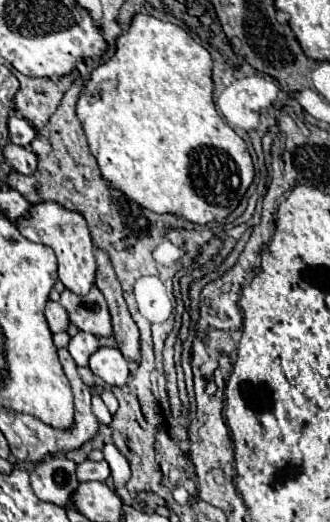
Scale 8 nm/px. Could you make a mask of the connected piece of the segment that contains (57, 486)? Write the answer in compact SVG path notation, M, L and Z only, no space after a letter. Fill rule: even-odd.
M47 458L29 476L35 496L59 506L69 506L69 496L79 484L75 478L75 462L67 458Z

